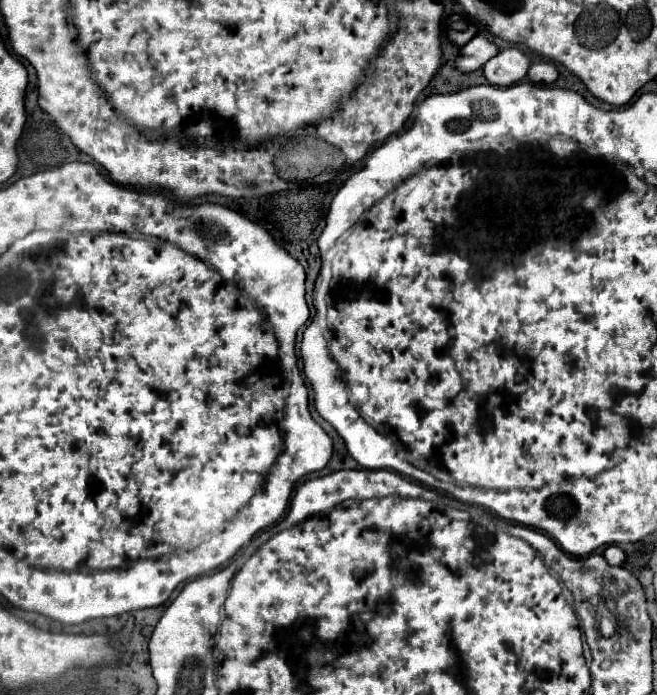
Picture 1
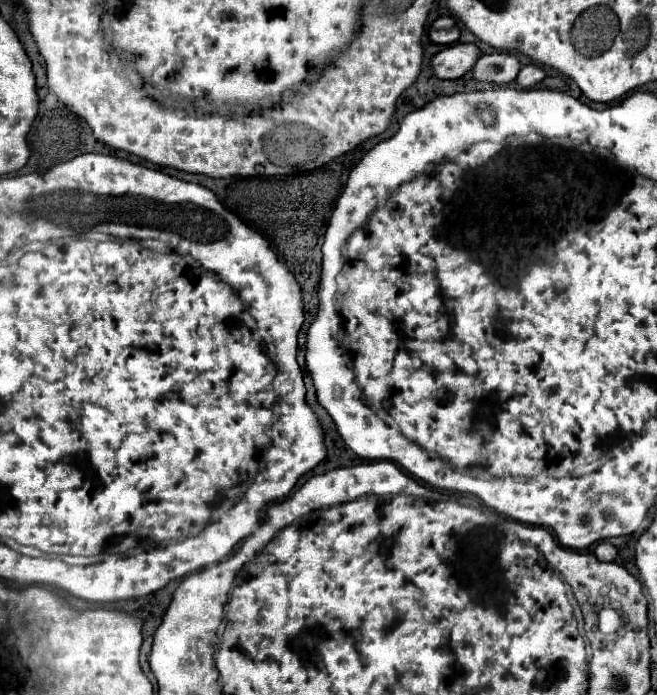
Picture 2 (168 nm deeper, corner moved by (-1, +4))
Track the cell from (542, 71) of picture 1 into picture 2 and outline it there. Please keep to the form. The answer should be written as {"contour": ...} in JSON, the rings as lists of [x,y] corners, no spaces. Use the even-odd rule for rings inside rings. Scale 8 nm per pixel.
{"contour":[[[526,65],[520,69],[518,77],[516,77],[516,83],[522,87],[522,89],[528,89],[528,87],[534,87],[536,83],[540,83],[544,79],[544,71],[536,65]]]}

